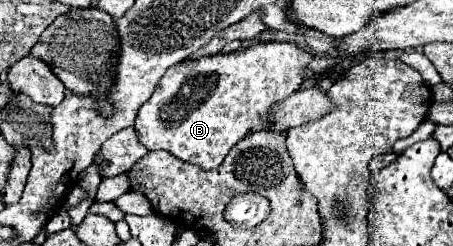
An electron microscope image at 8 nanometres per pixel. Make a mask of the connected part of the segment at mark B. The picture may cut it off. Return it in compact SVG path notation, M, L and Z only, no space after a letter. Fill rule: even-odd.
M258 43L244 51L228 53L228 55L210 55L202 57L198 61L184 61L174 67L170 67L162 79L158 81L158 87L154 89L152 97L140 107L134 129L142 145L146 145L148 151L168 151L174 157L194 163L202 169L214 169L218 167L226 153L246 135L258 131L258 125L262 125L262 113L274 103L286 99L290 93L294 93L304 77L306 67L312 61L312 55L298 45L292 43Z

